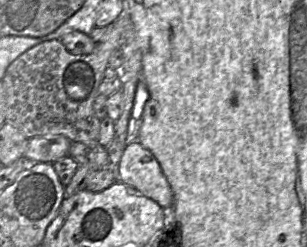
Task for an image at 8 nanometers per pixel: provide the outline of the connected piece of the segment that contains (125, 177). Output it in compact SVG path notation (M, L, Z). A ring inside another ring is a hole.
M139 142L126 145L115 168L117 181L125 184L132 191L152 199L164 209L172 208L173 193L167 178L153 154Z

